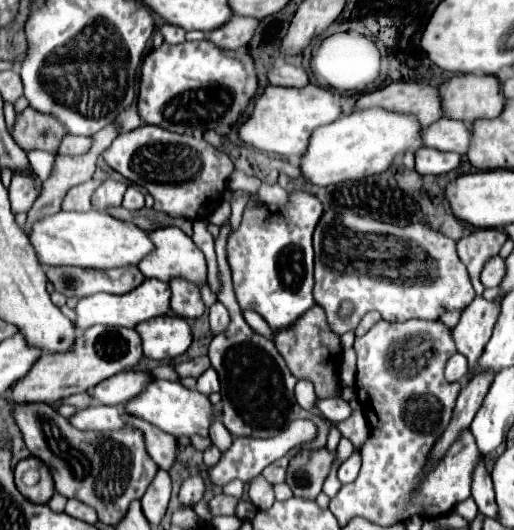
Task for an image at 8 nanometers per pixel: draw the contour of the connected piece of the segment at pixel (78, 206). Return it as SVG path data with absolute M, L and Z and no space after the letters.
M88 180L82 182L76 188L70 188L68 194L62 200L62 210L70 210L70 212L88 212L90 210L90 196L92 192L102 184L102 180Z

